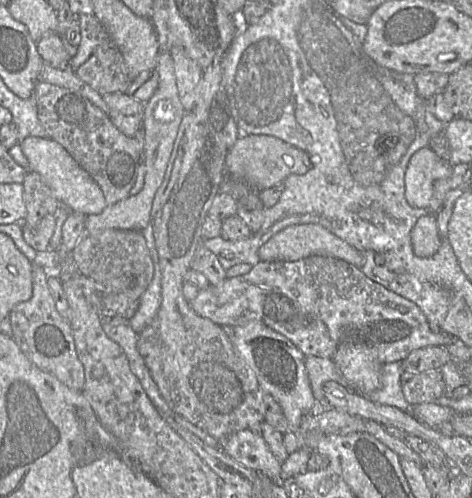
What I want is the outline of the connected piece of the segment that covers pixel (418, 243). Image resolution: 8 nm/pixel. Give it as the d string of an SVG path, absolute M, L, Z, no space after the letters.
M435 213L418 218L411 230L411 243L413 252L418 257L430 257L437 252L441 237Z

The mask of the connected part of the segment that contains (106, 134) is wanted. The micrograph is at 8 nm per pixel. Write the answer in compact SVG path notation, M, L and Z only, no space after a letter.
M38 82L34 96L39 121L48 137L62 145L93 178L101 188L107 205L130 196L141 165L141 149L137 140L125 136L101 109L77 92L47 82Z

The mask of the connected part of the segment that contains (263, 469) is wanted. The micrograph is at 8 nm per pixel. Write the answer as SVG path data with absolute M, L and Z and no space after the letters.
M249 430L235 432L219 447L244 467L264 474L274 482L279 481L282 462L273 455L259 433Z

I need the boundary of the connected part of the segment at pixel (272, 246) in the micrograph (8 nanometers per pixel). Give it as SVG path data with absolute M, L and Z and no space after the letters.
M315 223L290 225L276 233L258 249L261 261L296 261L315 254L342 259L359 268L364 264L364 257L358 250Z

